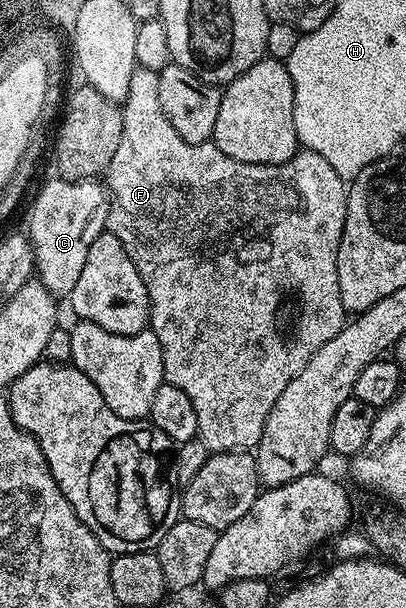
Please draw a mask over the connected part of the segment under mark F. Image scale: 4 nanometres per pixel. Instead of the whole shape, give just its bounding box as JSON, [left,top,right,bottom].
[103,67,347,452]

